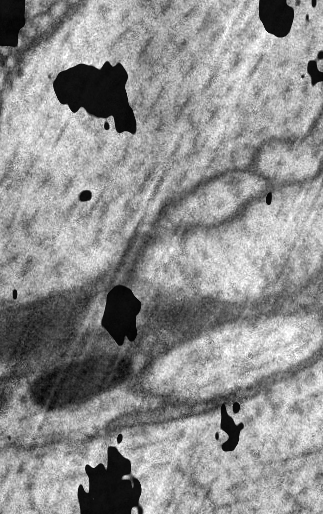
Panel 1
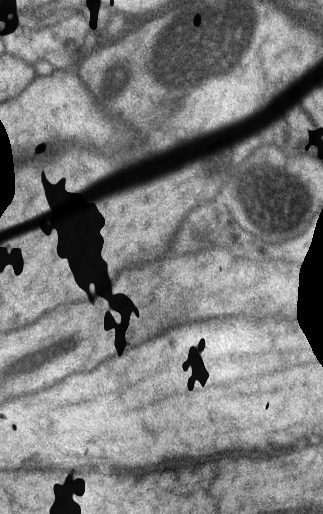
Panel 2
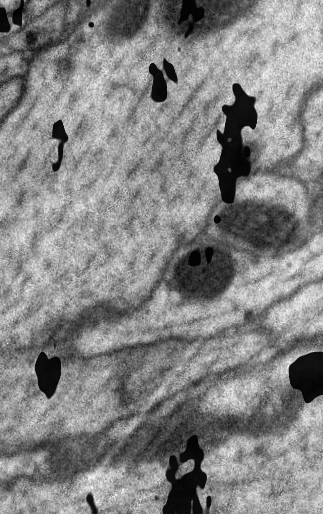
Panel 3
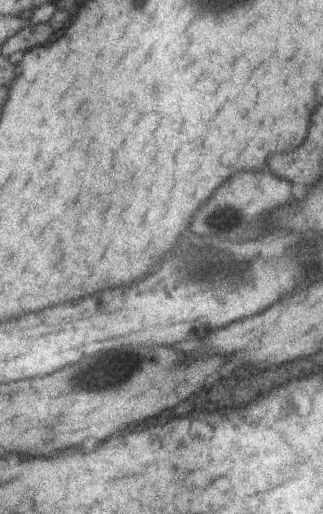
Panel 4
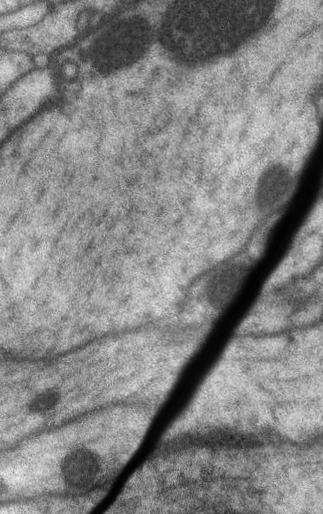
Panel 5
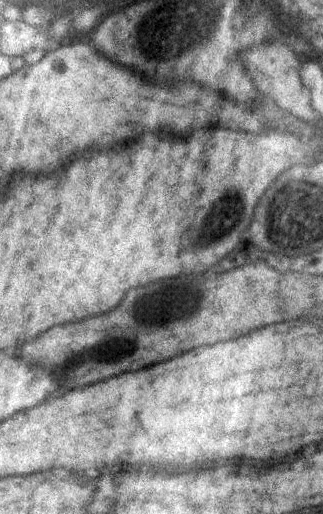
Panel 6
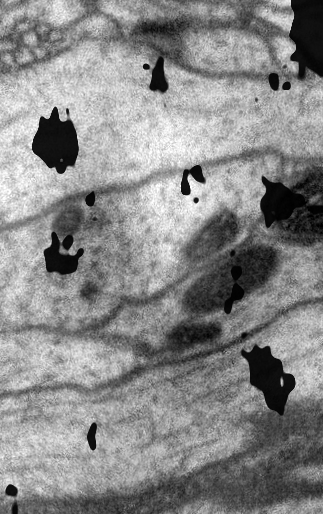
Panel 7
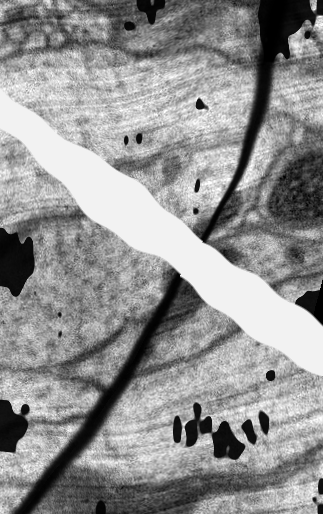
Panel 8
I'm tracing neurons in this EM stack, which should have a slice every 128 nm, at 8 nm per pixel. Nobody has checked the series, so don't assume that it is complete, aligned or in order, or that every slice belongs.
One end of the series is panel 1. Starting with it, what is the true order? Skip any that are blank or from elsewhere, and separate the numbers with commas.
1, 4, 3, 5, 2, 6, 8, 7

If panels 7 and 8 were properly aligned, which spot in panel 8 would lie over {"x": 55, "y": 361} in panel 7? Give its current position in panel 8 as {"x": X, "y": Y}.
{"x": 63, "y": 391}

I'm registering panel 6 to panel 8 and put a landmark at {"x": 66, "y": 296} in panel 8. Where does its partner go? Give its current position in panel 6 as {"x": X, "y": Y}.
{"x": 71, "y": 259}

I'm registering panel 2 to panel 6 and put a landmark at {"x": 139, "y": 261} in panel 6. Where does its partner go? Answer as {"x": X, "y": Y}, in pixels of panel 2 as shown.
{"x": 120, "y": 235}

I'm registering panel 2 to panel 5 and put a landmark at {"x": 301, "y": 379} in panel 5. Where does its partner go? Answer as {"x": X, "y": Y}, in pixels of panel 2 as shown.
{"x": 316, "y": 369}

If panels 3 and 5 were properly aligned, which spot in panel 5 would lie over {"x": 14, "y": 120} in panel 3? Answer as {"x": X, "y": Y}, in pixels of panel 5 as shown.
{"x": 24, "y": 121}

